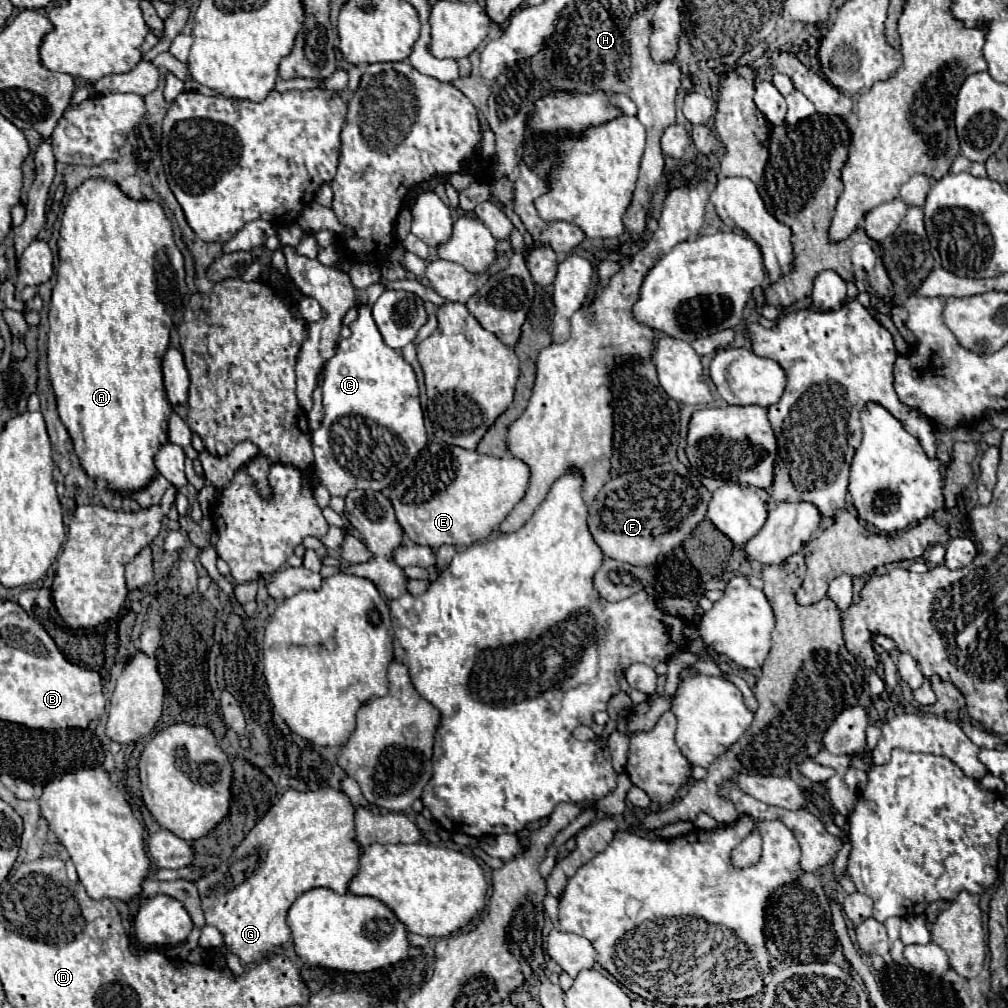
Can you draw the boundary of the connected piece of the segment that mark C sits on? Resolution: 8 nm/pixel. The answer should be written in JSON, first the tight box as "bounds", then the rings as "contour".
{"bounds":[308,304,428,498],"contour":[[[362,304],[358,308],[360,316],[350,324],[352,336],[340,340],[336,354],[328,360],[324,368],[326,380],[322,382],[322,402],[324,402],[324,420],[318,430],[312,432],[312,450],[314,462],[308,466],[308,474],[318,484],[326,486],[330,496],[344,498],[348,490],[370,488],[384,490],[394,478],[412,464],[418,452],[426,446],[428,436],[424,428],[424,414],[418,398],[418,382],[412,366],[402,358],[400,352],[384,344],[372,314],[370,306]]]}

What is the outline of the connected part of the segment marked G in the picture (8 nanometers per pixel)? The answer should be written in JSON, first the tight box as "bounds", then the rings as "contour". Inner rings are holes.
{"bounds":[196,788,360,966],"contour":[[[322,788],[314,792],[288,790],[248,832],[248,836],[232,852],[230,858],[212,874],[196,882],[206,926],[220,930],[224,956],[236,954],[242,966],[256,964],[290,940],[286,912],[292,902],[312,888],[330,888],[338,894],[346,894],[348,882],[358,870],[358,858],[360,848],[354,842],[354,806],[344,792],[338,792],[334,788]]]}

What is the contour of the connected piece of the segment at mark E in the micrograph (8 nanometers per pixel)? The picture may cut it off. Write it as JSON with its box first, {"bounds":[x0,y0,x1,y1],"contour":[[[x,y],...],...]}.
{"bounds":[390,442,528,548],"contour":[[[432,442],[420,452],[414,468],[390,490],[390,500],[398,524],[412,542],[430,548],[442,544],[470,546],[488,538],[524,498],[528,478],[528,466],[514,456],[490,458],[444,442]]]}

